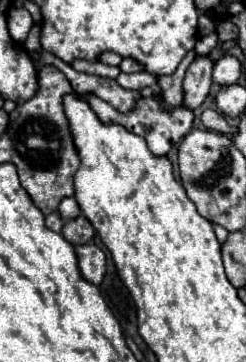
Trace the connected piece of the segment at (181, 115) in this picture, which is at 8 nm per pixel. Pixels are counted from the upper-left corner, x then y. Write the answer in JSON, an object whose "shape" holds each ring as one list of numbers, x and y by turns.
{"shape":[[82,95,80,99,86,101,92,107,92,111,98,115,98,119,102,123,106,123,106,125,118,123,118,125,126,127,130,133,140,135,142,139,146,139,152,155,156,155,156,157,164,157,192,129,194,115,192,115,190,109,186,109,186,107,168,107,168,109,164,109,164,107,160,107,160,103,154,97,142,97,142,99,138,99,138,103,128,113,116,111,112,105,108,105,106,101,98,99,96,95]]}

